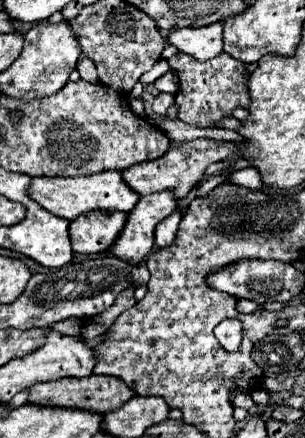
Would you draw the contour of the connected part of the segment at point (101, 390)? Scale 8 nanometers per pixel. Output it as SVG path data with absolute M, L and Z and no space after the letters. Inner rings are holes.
M91 374L87 378L59 378L51 382L39 382L29 388L29 402L45 404L45 406L65 406L65 408L83 408L91 412L111 412L111 408L119 408L119 404L131 400L135 396L133 388L127 388L123 380L115 376L97 376Z

